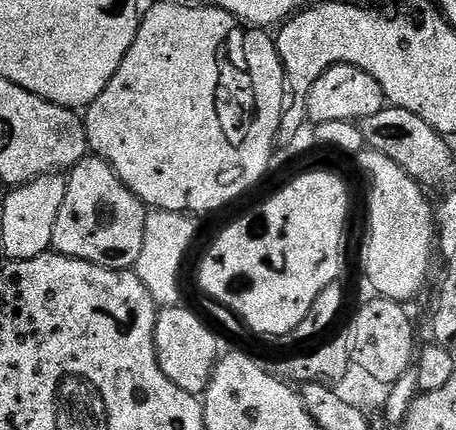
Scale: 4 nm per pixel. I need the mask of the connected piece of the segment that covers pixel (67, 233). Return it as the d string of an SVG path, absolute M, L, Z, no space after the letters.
M95 156L84 157L77 166L72 167L67 179L66 200L62 200L58 220L54 220L52 250L65 254L68 258L105 266L107 270L132 270L142 256L143 237L146 236L149 211L145 203L141 202L134 192L130 192L130 188L126 188L126 184L115 174L109 162L103 162Z

